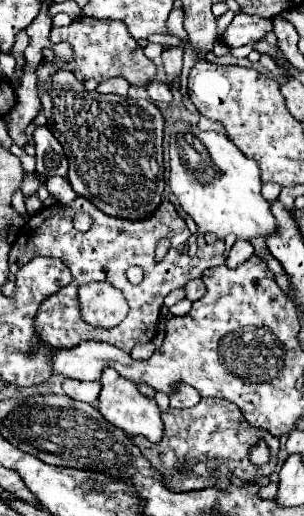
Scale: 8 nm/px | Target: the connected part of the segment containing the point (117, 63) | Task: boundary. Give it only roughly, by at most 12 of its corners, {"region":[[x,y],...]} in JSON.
{"region":[[121,21],[53,29],[77,79],[145,87],[155,63]]}

